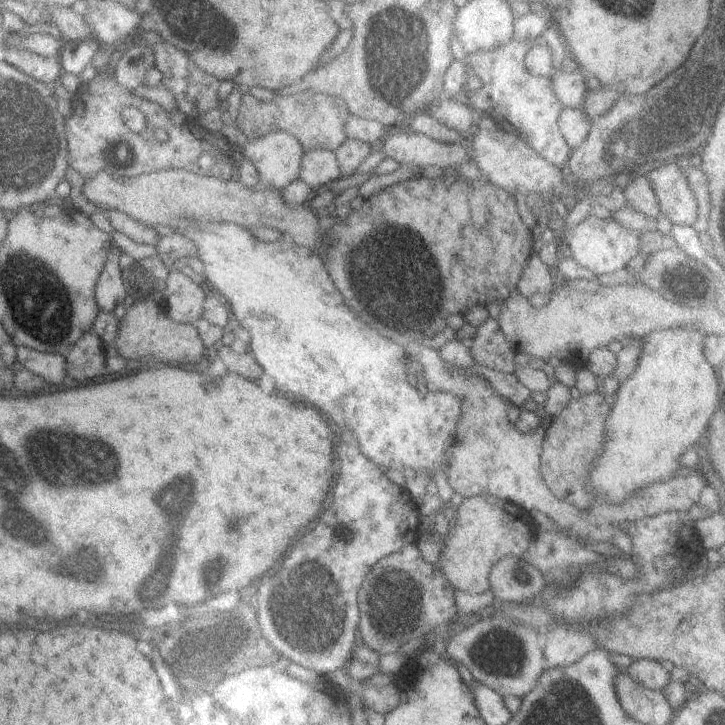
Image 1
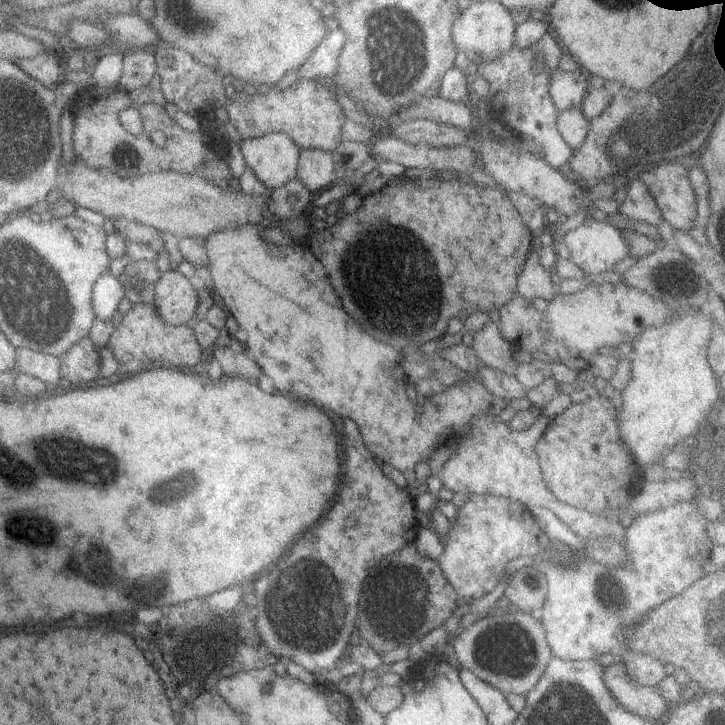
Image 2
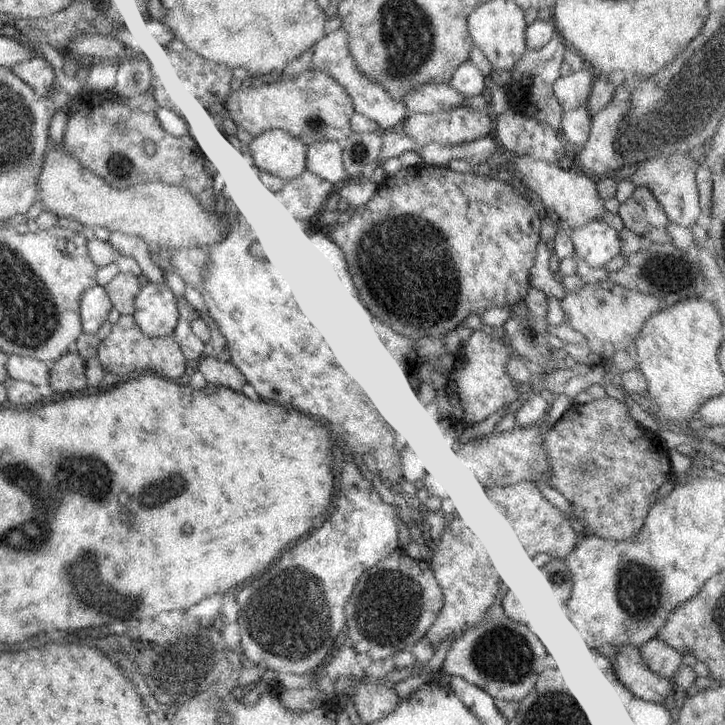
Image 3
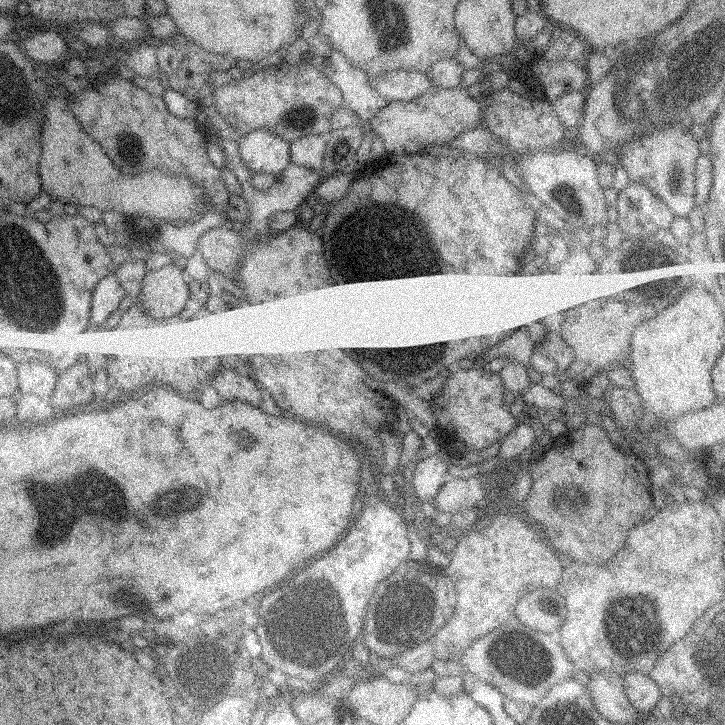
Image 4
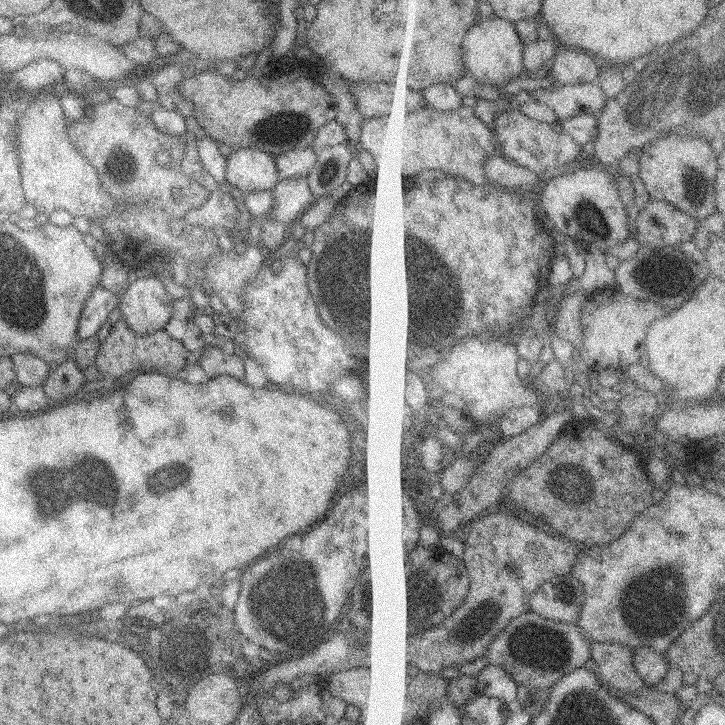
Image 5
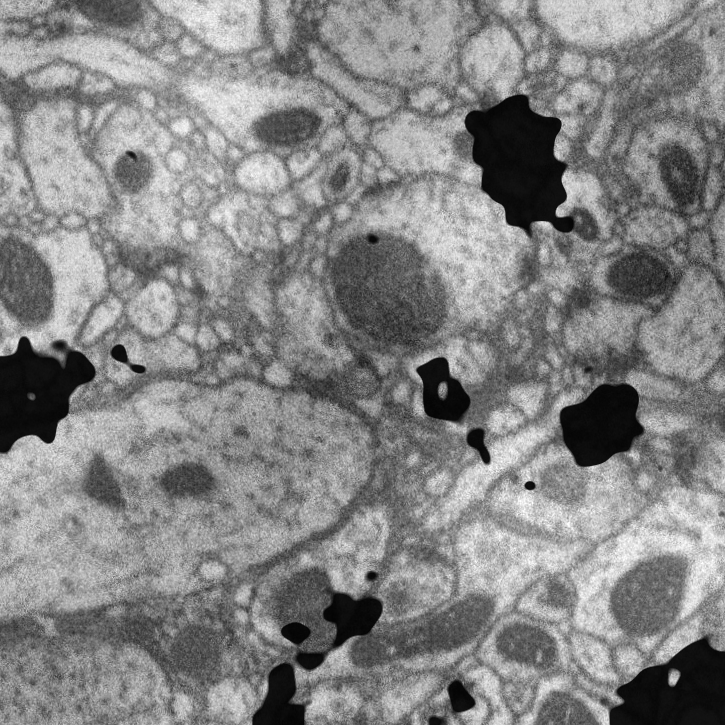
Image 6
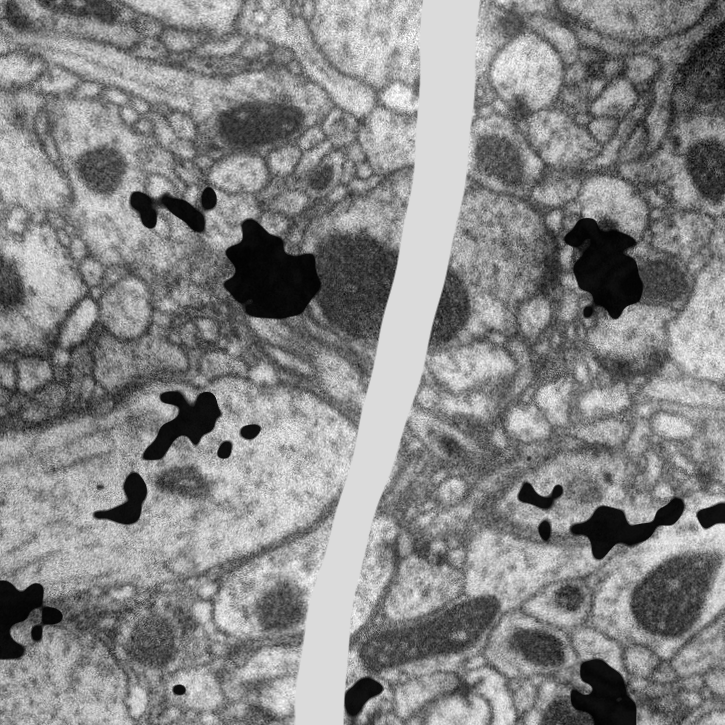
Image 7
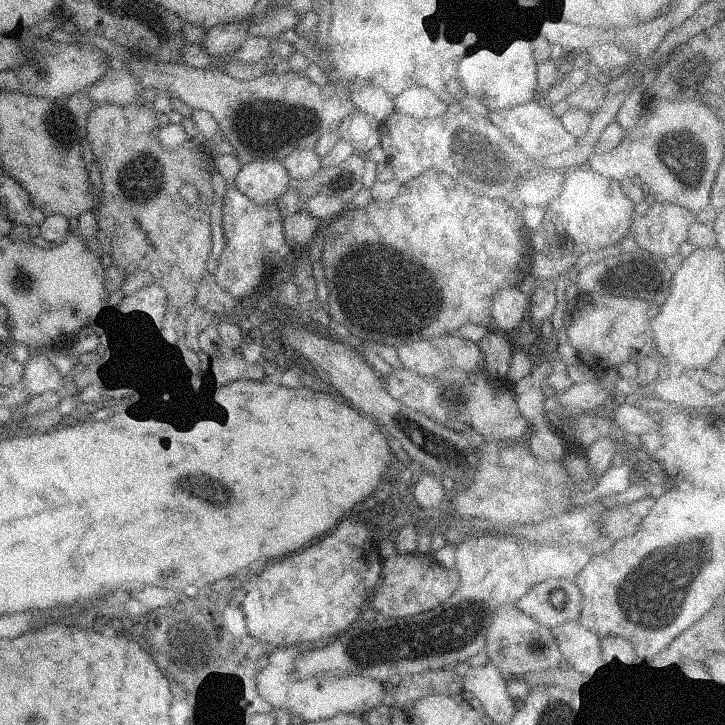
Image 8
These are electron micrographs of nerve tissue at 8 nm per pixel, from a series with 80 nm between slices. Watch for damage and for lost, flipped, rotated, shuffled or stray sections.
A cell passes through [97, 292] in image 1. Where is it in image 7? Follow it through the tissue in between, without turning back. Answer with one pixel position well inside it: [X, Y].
[73, 331]

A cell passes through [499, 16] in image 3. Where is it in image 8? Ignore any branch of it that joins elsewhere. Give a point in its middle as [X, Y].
[500, 70]

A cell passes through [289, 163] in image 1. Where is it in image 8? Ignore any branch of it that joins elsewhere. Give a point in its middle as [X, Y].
[263, 182]

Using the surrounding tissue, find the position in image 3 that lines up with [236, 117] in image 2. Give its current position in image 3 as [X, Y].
[243, 112]

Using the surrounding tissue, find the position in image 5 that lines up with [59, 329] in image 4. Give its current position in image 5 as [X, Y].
[52, 335]

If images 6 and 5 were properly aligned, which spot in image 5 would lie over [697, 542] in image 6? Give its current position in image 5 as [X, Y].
[706, 543]

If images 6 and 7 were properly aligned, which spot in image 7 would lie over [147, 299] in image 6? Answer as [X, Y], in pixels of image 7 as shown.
[124, 295]

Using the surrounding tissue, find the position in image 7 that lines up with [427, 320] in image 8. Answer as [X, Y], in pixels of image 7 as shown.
[451, 324]

